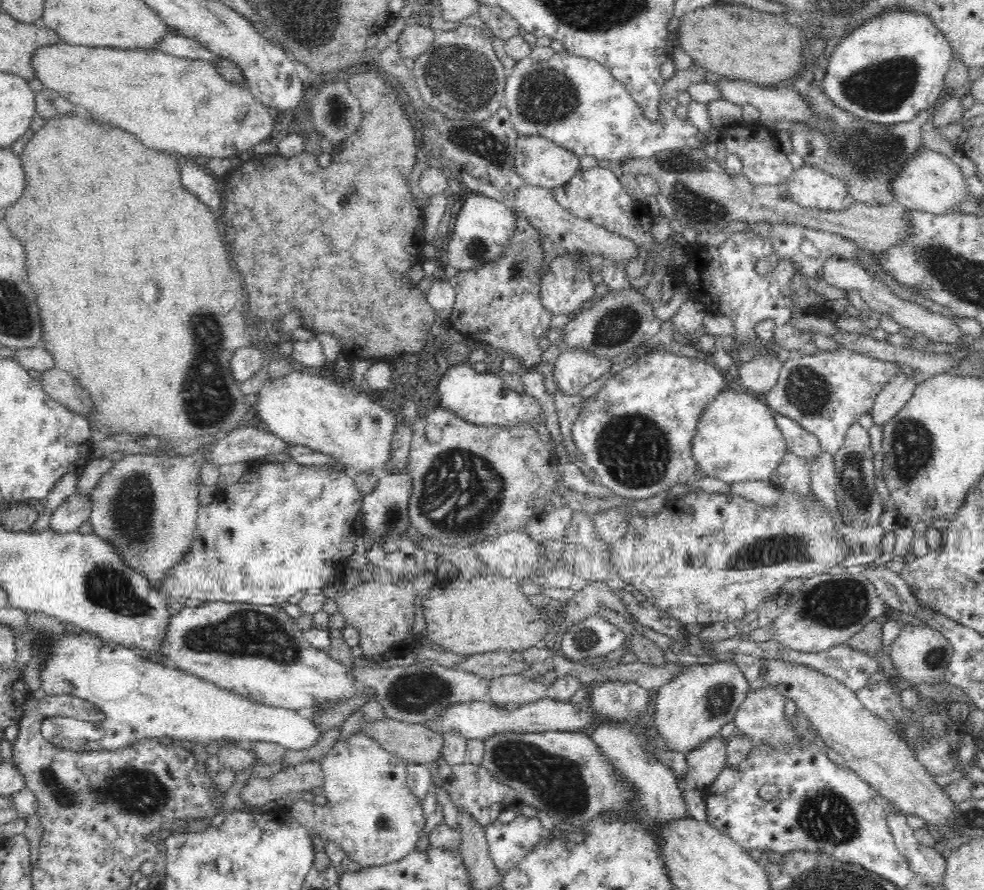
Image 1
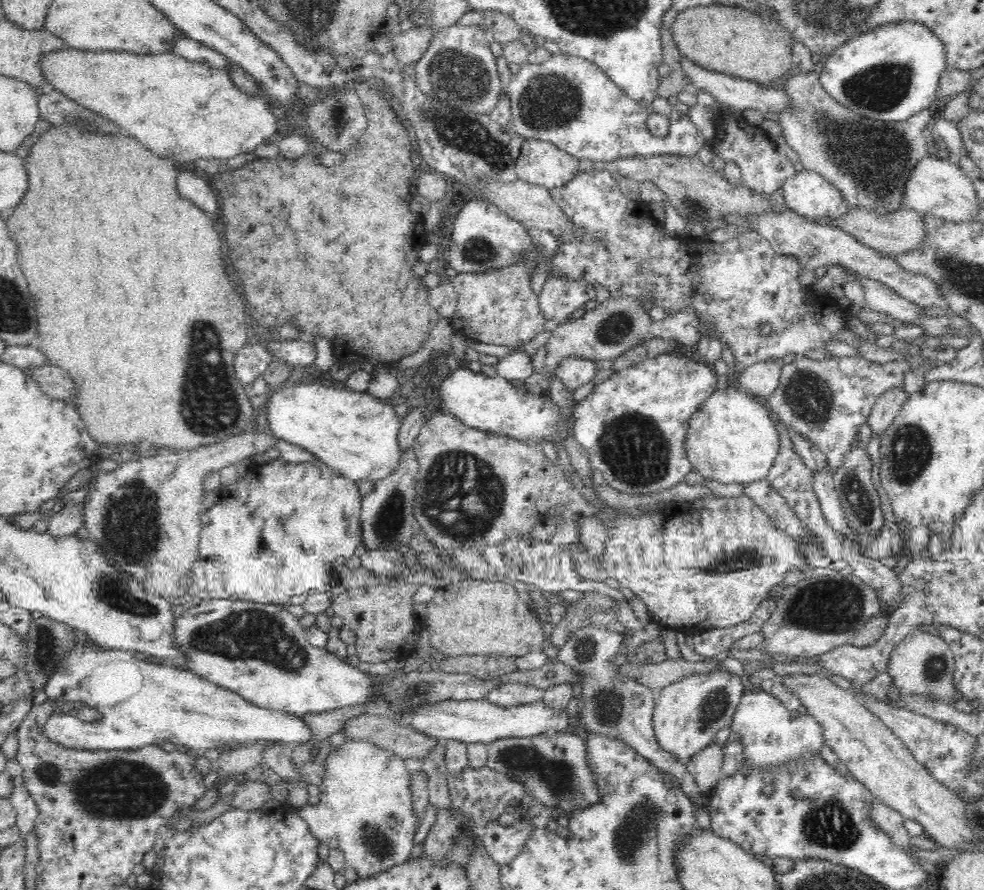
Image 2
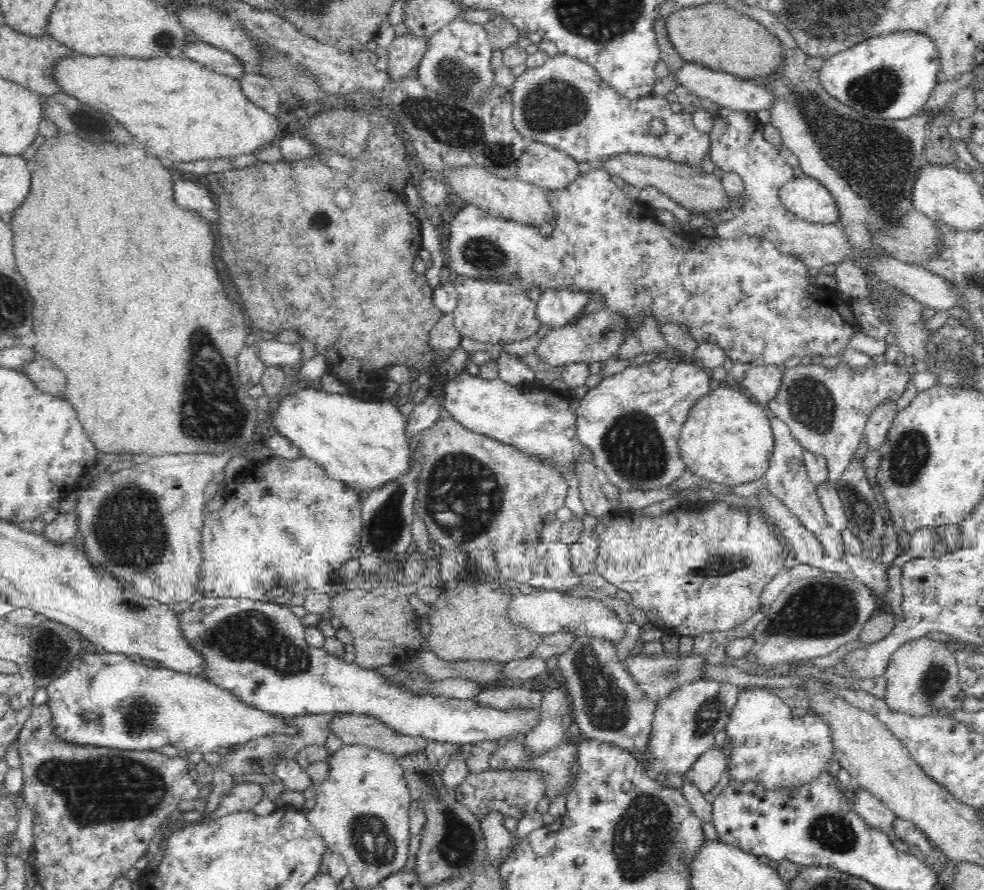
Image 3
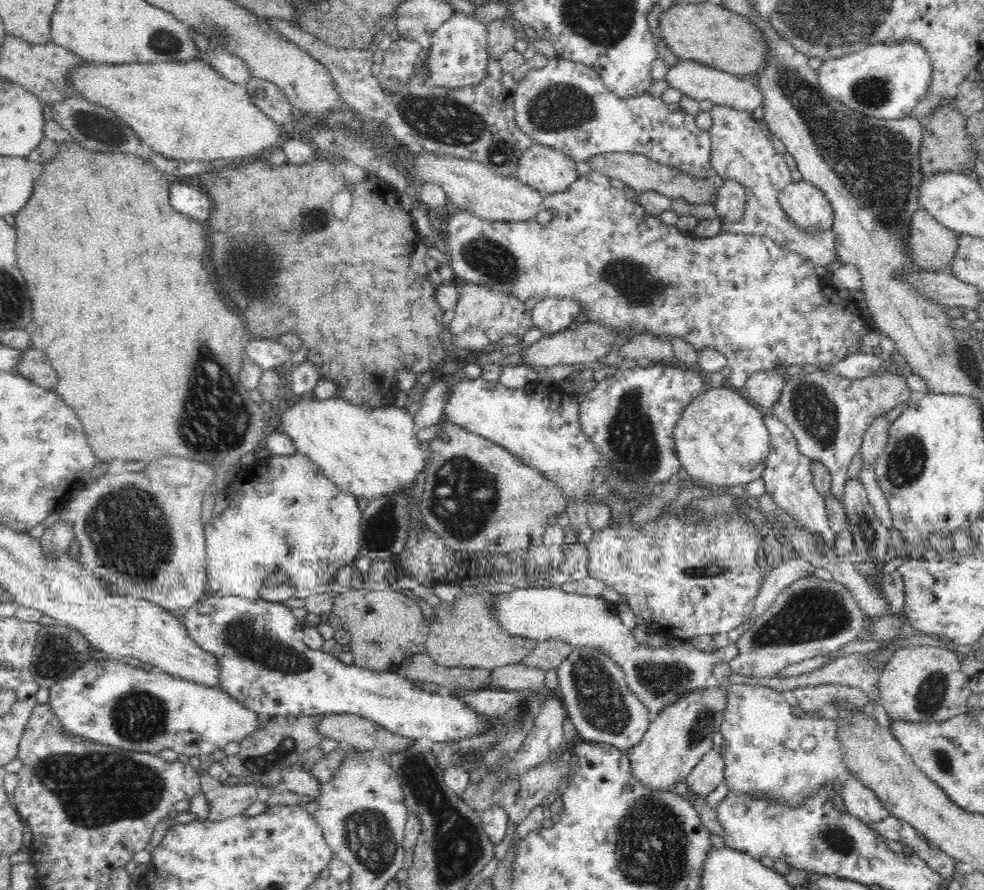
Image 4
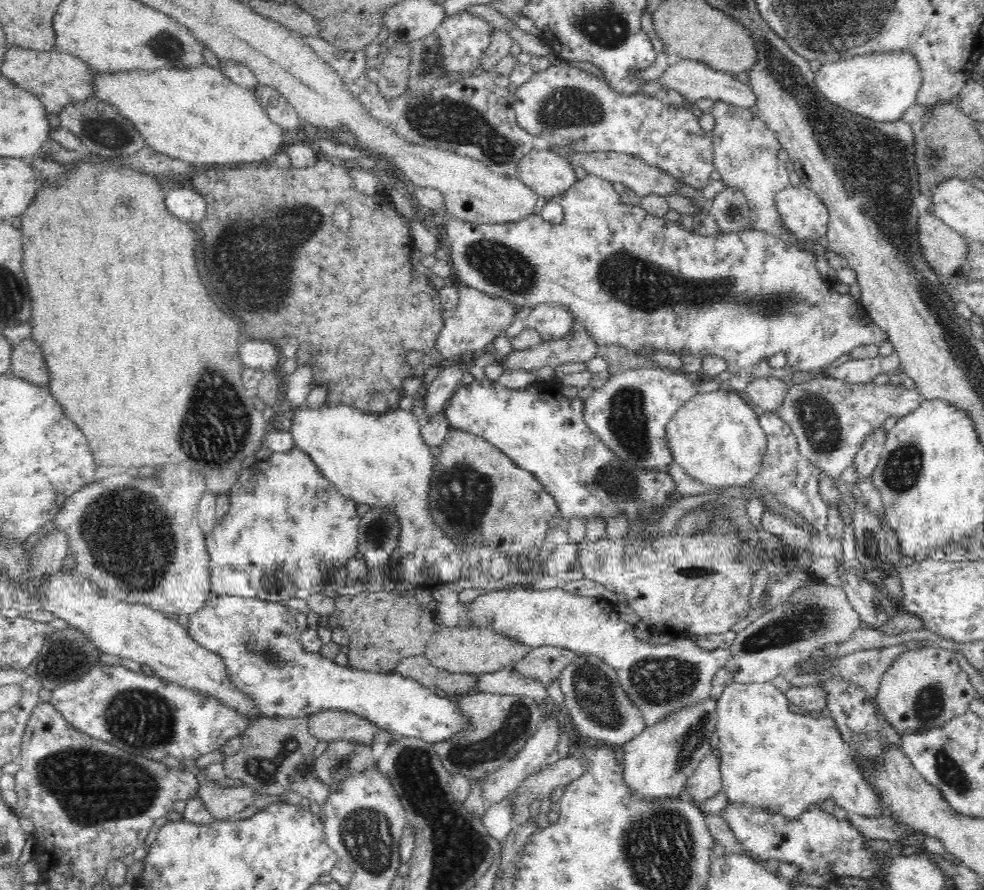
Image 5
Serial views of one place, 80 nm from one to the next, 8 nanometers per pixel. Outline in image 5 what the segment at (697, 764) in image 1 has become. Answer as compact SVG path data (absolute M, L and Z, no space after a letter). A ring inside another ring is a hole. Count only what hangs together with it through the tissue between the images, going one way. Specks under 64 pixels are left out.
M712 751L704 756L684 789L690 794L692 802L699 804L718 794L722 788L721 758Z

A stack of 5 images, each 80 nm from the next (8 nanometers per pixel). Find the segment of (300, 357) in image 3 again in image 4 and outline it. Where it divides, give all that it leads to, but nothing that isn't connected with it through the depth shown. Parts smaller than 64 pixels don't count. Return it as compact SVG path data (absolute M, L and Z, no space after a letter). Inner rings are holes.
M251 338L245 344L245 355L258 363L264 370L289 364L294 358L294 351L276 339Z

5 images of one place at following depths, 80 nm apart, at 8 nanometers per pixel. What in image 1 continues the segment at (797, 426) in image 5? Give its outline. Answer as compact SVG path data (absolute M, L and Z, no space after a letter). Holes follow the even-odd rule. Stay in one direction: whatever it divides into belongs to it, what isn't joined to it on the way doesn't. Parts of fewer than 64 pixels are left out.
M811 347L801 354L793 353L783 362L777 383L766 392L767 404L775 412L796 419L818 438L822 451L835 455L844 444L848 427L858 421L859 416L873 410L878 393L900 372L900 366L846 347L836 350Z

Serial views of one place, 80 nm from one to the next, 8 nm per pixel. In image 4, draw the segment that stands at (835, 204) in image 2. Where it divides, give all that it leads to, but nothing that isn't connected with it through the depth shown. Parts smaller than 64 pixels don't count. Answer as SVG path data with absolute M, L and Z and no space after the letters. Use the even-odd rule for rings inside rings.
M806 180L792 182L779 193L783 210L805 230L830 230L835 222L832 203Z

